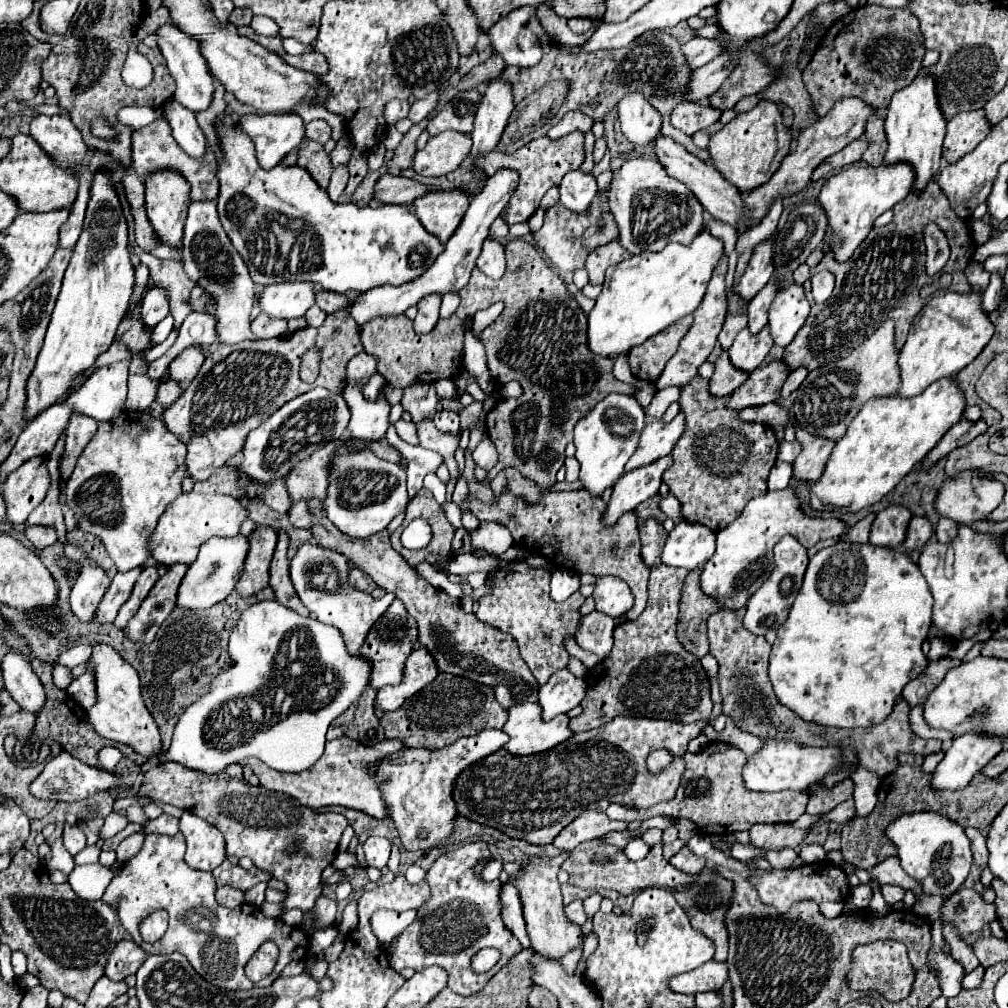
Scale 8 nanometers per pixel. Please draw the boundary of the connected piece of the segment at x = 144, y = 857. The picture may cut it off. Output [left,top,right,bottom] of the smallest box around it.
[103,835,309,991]

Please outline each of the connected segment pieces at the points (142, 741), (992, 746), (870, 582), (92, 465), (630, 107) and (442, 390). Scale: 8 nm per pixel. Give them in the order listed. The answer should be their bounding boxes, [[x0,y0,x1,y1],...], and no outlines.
[[87,643,161,757],[929,733,1003,791],[769,543,933,727],[63,411,187,571],[619,93,663,147],[434,379,457,398]]

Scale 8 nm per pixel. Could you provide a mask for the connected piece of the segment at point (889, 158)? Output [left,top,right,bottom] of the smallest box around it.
[885,51,947,189]

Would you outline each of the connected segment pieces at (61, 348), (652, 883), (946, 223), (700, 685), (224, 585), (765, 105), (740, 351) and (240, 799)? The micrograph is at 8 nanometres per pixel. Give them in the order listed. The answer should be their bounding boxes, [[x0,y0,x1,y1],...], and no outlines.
[[27,169,135,419],[561,839,695,895],[783,181,975,369],[571,567,713,733],[177,535,249,609],[709,99,791,193],[729,325,773,371],[139,761,349,913]]

